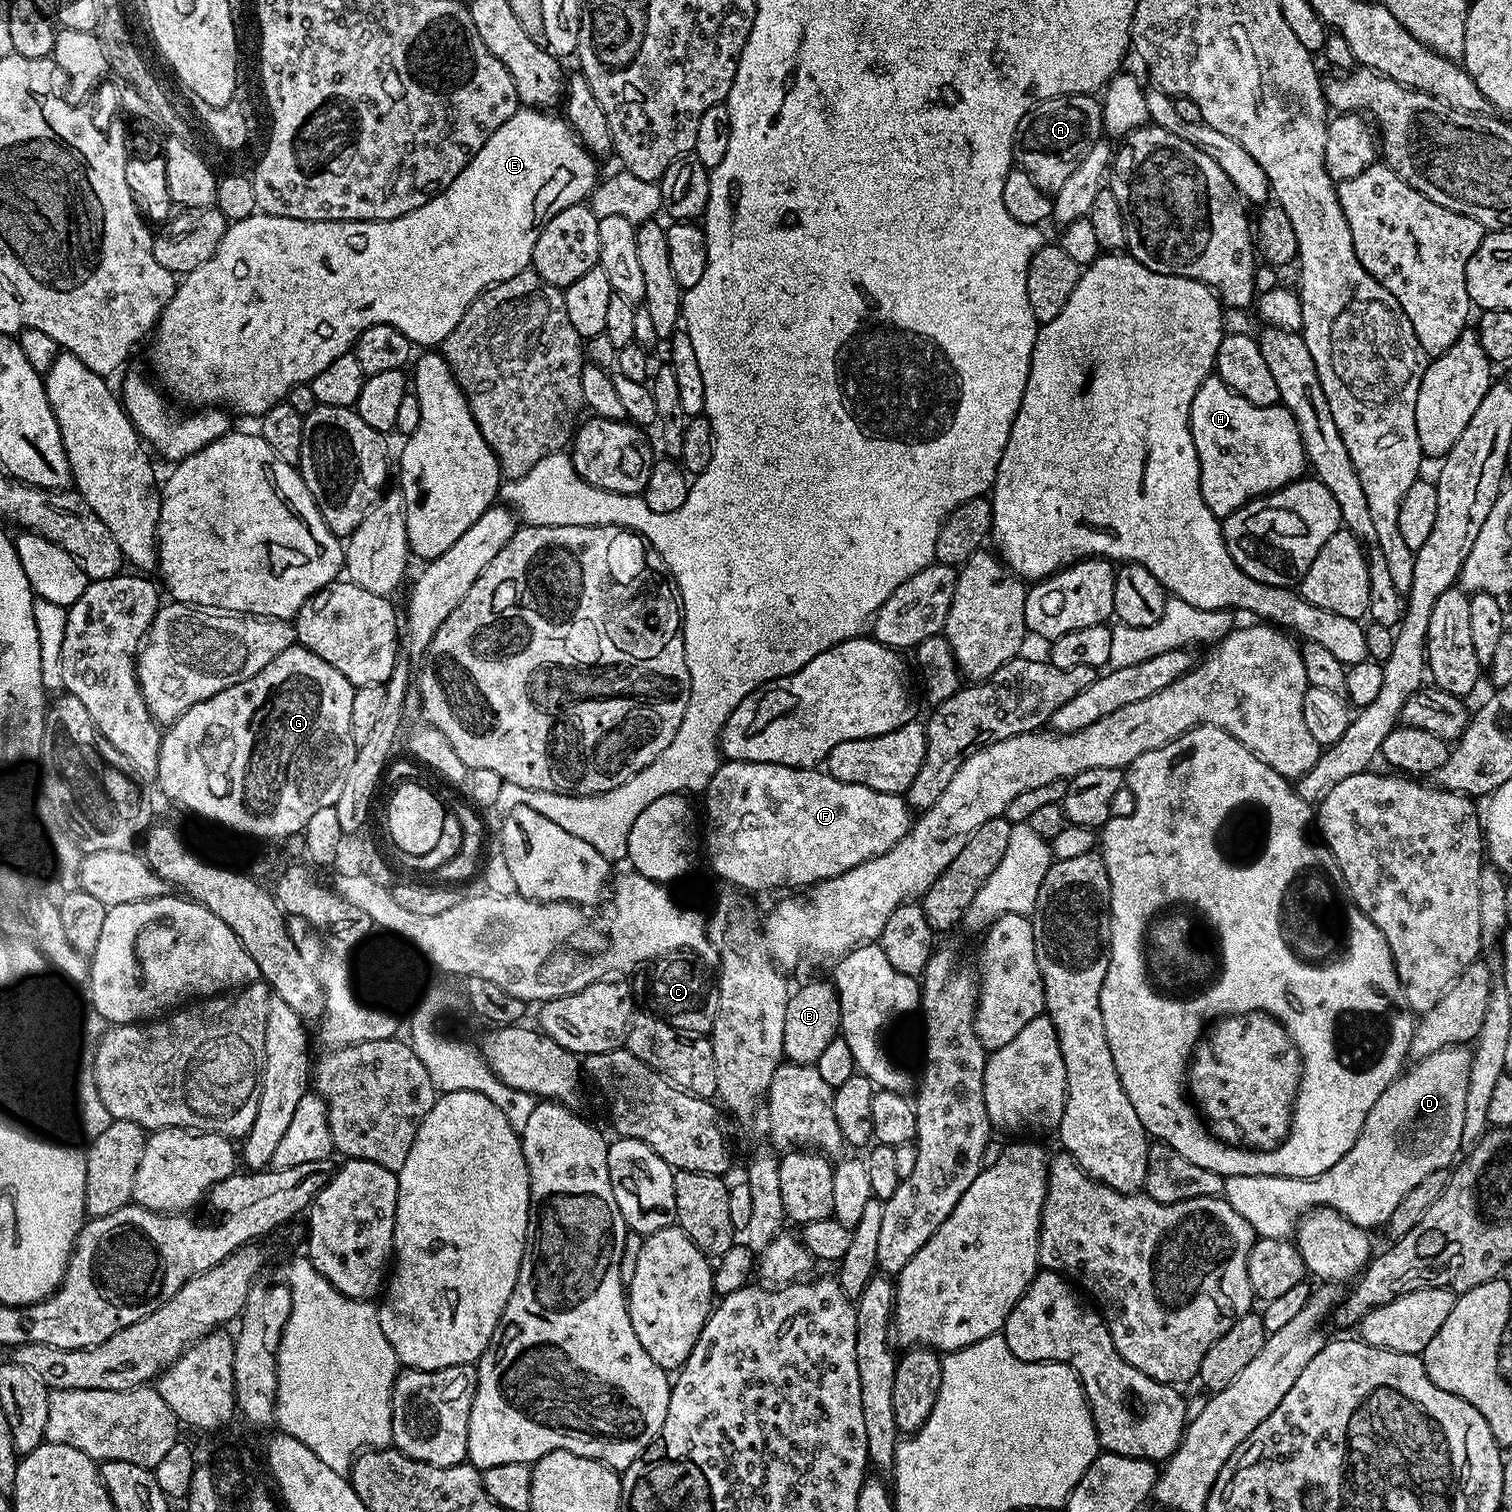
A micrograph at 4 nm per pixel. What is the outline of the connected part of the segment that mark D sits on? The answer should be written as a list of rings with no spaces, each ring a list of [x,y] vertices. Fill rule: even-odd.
[[[1464,1046],[1443,1048],[1415,1061],[1396,1077],[1396,1081],[1384,1091],[1382,1098],[1374,1102],[1354,1146],[1350,1146],[1350,1150],[1346,1150],[1346,1154],[1342,1154],[1342,1158],[1338,1158],[1338,1162],[1330,1166],[1330,1170],[1310,1178],[1254,1174],[1226,1176],[1224,1199],[1230,1202],[1230,1206],[1234,1206],[1234,1210],[1238,1210],[1238,1214],[1242,1214],[1242,1218],[1246,1218],[1246,1222],[1250,1222],[1257,1237],[1278,1240],[1291,1237],[1300,1217],[1312,1208],[1333,1208],[1335,1212],[1354,1222],[1354,1226],[1369,1230],[1375,1230],[1379,1224],[1380,1227],[1387,1225],[1390,1214],[1394,1214],[1398,1202],[1406,1198],[1409,1190],[1414,1190],[1414,1186],[1418,1186],[1422,1178],[1434,1174],[1434,1170],[1451,1169],[1454,1161],[1461,1155],[1462,1122],[1466,1122],[1466,1088],[1470,1086],[1471,1066],[1472,1053]]]

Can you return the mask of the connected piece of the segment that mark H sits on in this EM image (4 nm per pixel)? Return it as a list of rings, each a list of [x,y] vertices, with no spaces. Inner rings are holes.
[[[1213,374],[1205,378],[1202,386],[1198,386],[1198,394],[1194,394],[1190,422],[1194,450],[1198,454],[1202,498],[1217,518],[1229,516],[1244,504],[1285,488],[1287,484],[1305,475],[1306,461],[1302,438],[1298,434],[1298,426],[1290,410],[1286,410],[1281,403],[1254,406],[1254,402],[1246,402],[1246,398],[1230,390],[1230,386],[1226,386],[1226,382],[1222,382],[1220,376]]]

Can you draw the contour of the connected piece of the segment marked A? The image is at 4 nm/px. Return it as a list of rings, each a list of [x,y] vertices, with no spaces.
[[[1081,94],[1078,96],[1055,96],[1049,100],[1044,100],[1041,104],[1035,104],[1030,111],[1018,122],[1018,130],[1014,134],[1012,143],[1012,159],[1015,167],[1021,168],[1043,192],[1054,194],[1064,183],[1074,170],[1078,170],[1078,162],[1090,150],[1090,146],[1101,139],[1104,114],[1102,104],[1095,95]]]

